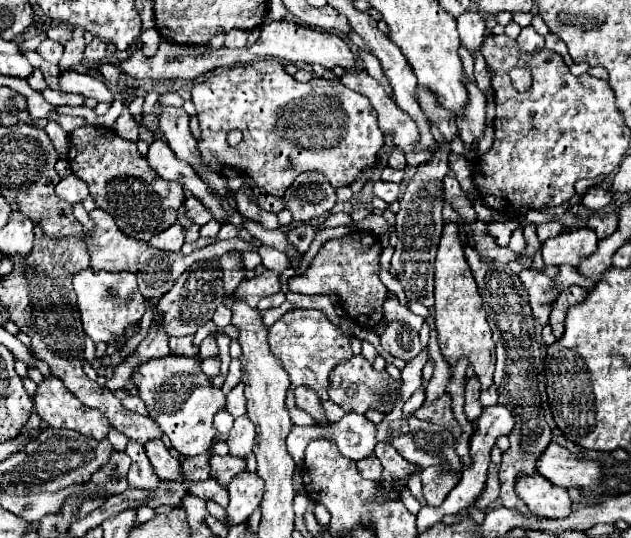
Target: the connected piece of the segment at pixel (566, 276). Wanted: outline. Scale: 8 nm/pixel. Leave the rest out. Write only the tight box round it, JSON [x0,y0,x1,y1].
[554,265,594,291]

